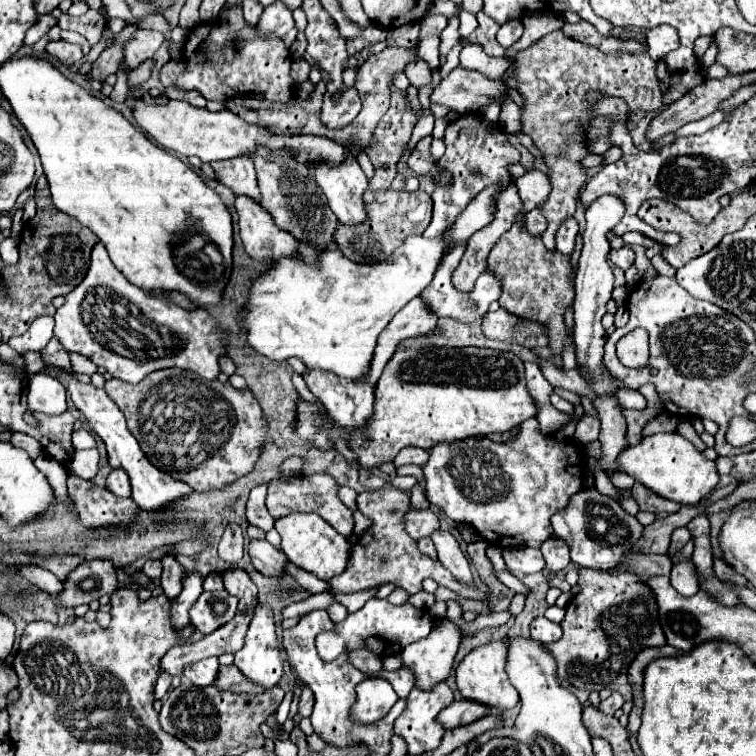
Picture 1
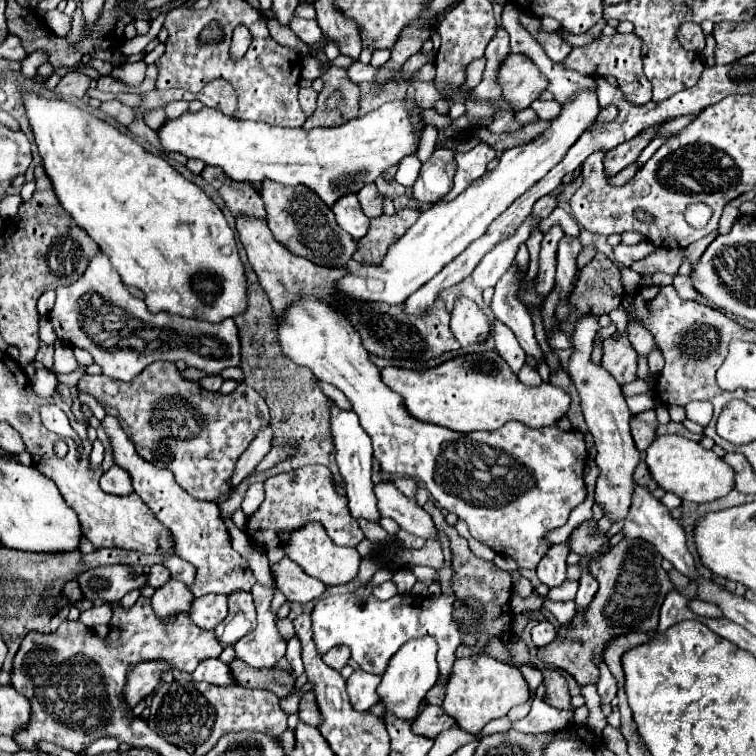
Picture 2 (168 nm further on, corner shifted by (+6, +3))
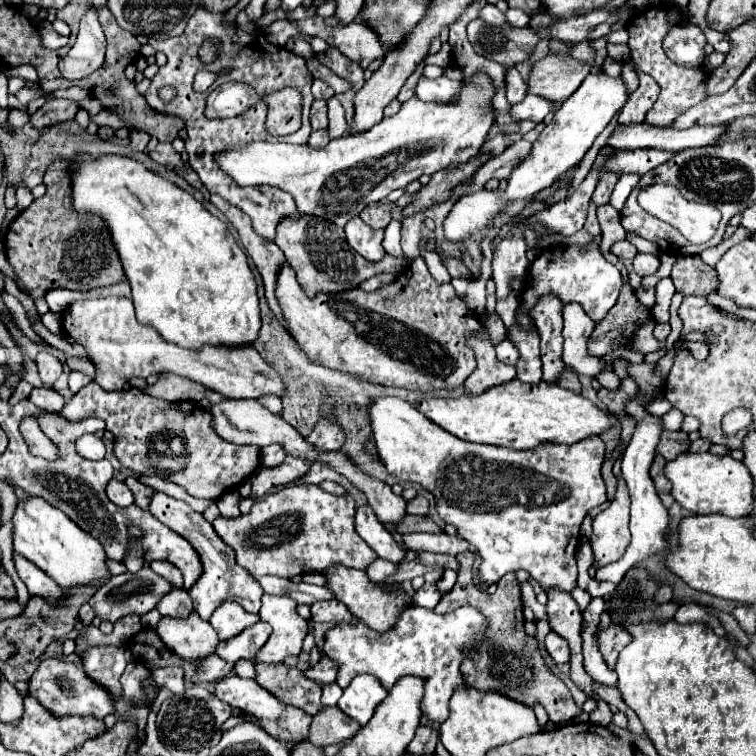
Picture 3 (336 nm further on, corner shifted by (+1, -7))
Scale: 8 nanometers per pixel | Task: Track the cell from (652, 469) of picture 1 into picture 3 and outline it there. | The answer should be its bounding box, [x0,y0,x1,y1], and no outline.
[664,452,752,516]

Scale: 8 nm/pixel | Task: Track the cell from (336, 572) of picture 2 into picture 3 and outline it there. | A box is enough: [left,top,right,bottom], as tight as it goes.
[322,564,412,630]

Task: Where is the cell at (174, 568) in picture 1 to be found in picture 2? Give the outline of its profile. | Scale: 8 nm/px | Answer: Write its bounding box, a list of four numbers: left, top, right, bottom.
[151,580,193,622]

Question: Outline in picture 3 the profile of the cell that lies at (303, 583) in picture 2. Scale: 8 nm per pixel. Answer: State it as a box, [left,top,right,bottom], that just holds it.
[310,598,352,624]

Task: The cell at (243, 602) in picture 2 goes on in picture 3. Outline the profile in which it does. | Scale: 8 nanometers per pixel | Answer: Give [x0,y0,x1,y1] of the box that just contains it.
[216,620,272,664]

